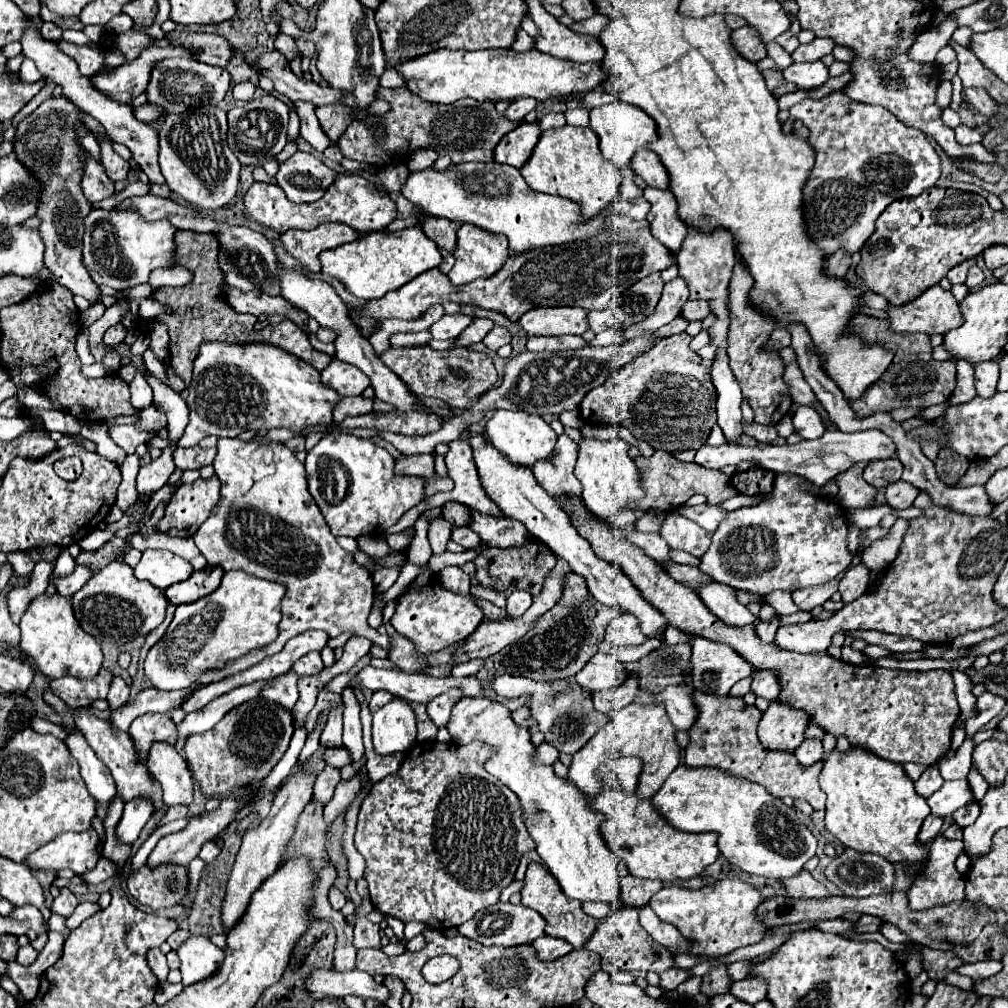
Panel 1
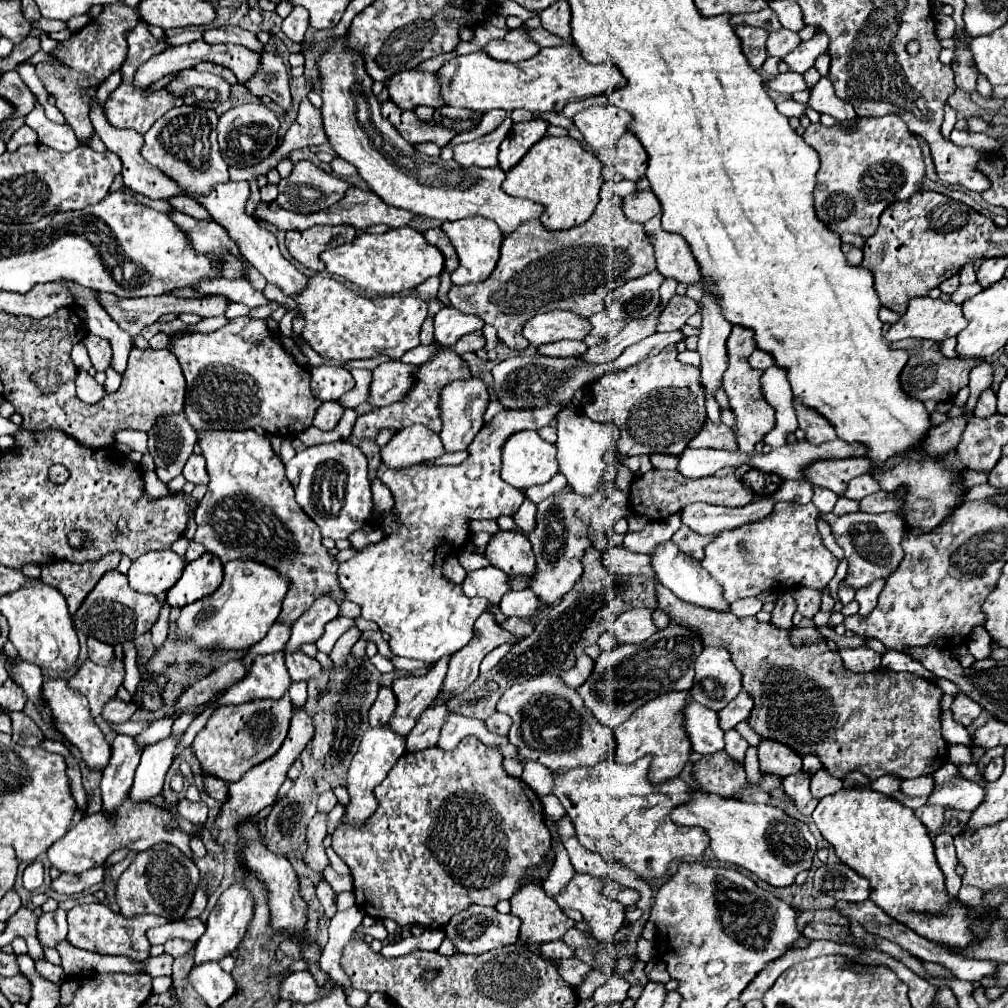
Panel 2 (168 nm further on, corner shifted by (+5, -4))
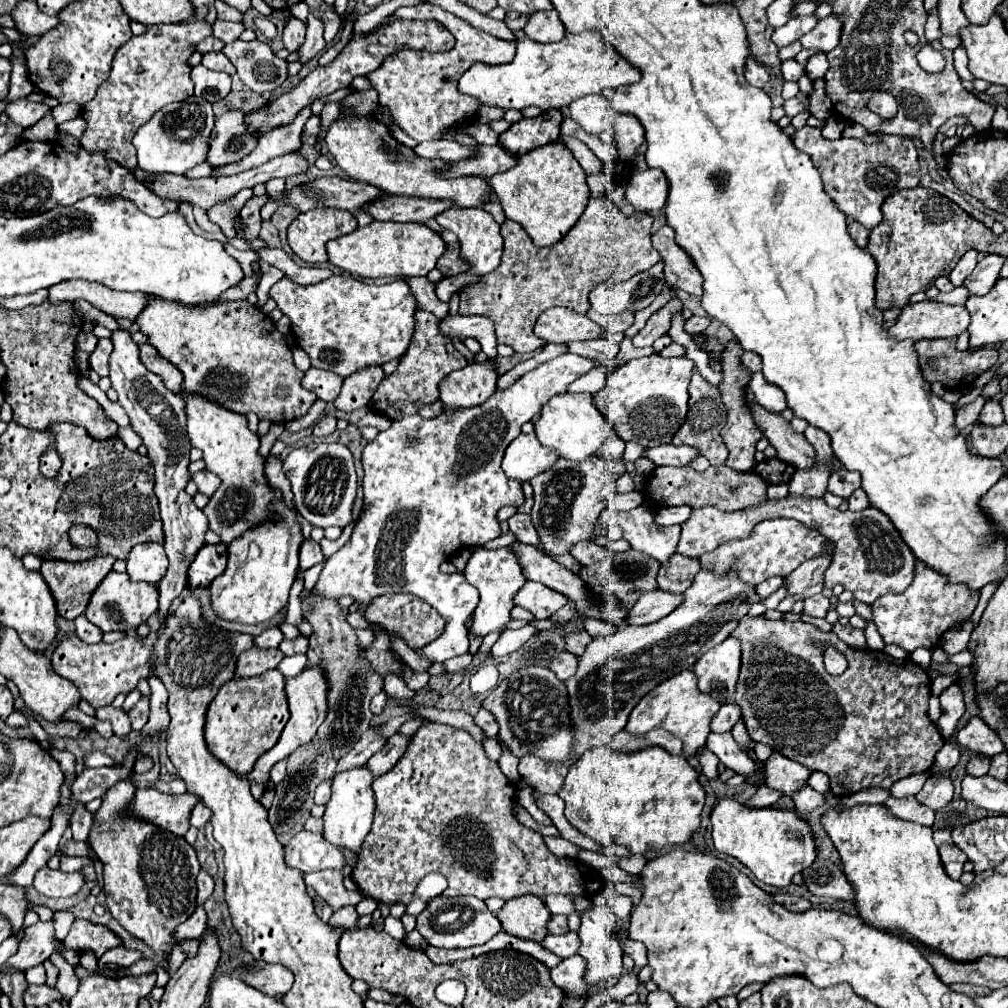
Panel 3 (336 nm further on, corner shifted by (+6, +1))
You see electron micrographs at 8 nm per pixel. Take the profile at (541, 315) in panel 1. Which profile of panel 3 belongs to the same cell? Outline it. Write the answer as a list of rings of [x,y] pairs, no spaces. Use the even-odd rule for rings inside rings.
[[[547,309],[539,315],[535,323],[535,335],[547,343],[569,343],[569,341],[587,341],[599,339],[603,329],[593,323],[587,315],[579,317],[569,309]]]

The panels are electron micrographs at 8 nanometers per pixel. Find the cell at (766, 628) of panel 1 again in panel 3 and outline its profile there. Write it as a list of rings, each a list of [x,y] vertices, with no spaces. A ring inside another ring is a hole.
[[[827,549],[825,553],[807,559],[805,563],[801,563],[789,577],[789,595],[803,595],[803,597],[811,597],[823,591],[823,583],[825,583],[825,571],[831,565],[831,551]]]

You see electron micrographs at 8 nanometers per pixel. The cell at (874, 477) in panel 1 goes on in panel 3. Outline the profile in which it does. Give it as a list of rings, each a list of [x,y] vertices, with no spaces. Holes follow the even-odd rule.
[[[839,469],[835,473],[831,473],[829,477],[829,491],[833,495],[839,495],[843,499],[847,499],[857,487],[861,487],[861,481],[859,481],[859,473],[855,471],[847,471],[847,469]]]

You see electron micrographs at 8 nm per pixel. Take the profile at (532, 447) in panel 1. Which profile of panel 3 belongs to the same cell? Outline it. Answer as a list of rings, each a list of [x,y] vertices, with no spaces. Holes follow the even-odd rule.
[[[519,435],[511,441],[511,445],[505,451],[503,457],[503,471],[511,479],[529,481],[531,477],[543,473],[557,461],[557,453],[551,447],[545,447],[537,441],[537,437],[531,435]]]

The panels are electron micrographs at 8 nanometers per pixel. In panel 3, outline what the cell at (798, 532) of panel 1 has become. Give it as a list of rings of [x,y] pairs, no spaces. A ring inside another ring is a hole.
[[[769,519],[761,521],[749,537],[743,541],[729,541],[727,545],[721,545],[719,549],[707,553],[701,557],[701,565],[715,565],[717,573],[725,573],[729,567],[737,565],[737,573],[743,581],[751,585],[759,585],[761,581],[779,575],[787,577],[793,569],[797,569],[803,561],[823,553],[825,549],[825,537],[821,533],[815,533],[813,529],[807,529],[799,521],[791,519]]]

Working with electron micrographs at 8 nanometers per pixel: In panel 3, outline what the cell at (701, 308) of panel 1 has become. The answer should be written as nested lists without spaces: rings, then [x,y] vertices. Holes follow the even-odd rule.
[[[671,299],[663,309],[659,309],[655,315],[649,317],[649,321],[645,323],[645,327],[633,337],[633,345],[635,347],[649,347],[653,345],[653,341],[661,335],[667,333],[669,325],[671,325],[671,313],[683,309],[679,299]]]

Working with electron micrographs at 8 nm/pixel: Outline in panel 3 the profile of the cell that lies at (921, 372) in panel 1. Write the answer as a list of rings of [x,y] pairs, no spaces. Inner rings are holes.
[[[956,337],[923,339],[915,343],[915,349],[919,353],[919,365],[921,365],[923,377],[929,383],[939,381],[951,391],[965,391],[977,379],[977,375],[981,375],[983,371],[989,371],[997,363],[997,351],[987,347],[975,349],[975,351],[959,351],[955,345],[957,345]]]

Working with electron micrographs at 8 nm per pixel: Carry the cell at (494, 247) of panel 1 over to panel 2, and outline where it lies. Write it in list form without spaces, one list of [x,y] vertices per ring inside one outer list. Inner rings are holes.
[[[476,216],[476,218],[456,220],[456,222],[444,222],[442,230],[450,238],[450,242],[456,248],[456,254],[460,258],[458,268],[450,274],[452,284],[476,284],[476,282],[486,280],[490,276],[490,272],[494,270],[498,256],[500,256],[500,242],[502,242],[500,228],[492,220]]]

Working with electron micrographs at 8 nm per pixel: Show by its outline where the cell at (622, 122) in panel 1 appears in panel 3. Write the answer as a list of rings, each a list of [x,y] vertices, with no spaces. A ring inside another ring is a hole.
[[[585,95],[569,105],[569,115],[587,133],[603,133],[615,121],[615,109],[603,95]]]

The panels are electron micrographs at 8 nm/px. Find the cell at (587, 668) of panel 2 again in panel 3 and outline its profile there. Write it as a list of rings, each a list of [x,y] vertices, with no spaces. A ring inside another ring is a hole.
[[[563,651],[563,653],[559,653],[559,655],[549,663],[549,669],[551,669],[561,681],[567,681],[567,679],[575,673],[577,661],[579,661],[579,657],[575,657],[573,653]]]

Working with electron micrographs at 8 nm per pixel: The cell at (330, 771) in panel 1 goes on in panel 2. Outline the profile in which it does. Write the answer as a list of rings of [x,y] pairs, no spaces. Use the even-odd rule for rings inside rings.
[[[328,790],[328,792],[324,792],[322,796],[320,796],[320,800],[318,800],[318,810],[320,812],[330,812],[334,806],[336,806],[336,796],[334,796],[334,792],[332,790]]]

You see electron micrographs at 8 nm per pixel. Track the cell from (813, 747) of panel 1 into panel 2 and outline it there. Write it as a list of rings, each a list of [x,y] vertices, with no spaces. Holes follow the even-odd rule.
[[[800,770],[800,772],[784,778],[784,792],[794,800],[796,808],[804,816],[810,816],[818,802],[816,798],[812,798],[808,786],[810,786],[810,772],[806,772],[806,770]]]

